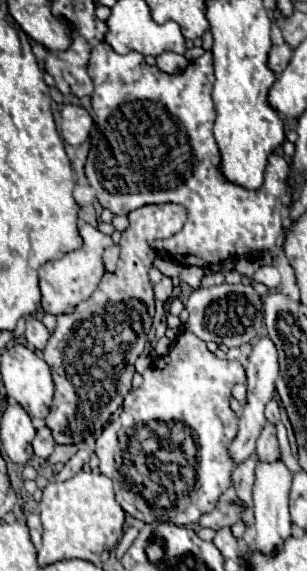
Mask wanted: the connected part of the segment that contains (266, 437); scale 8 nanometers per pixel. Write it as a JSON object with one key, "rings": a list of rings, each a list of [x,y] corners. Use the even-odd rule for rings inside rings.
{"rings":[[[265,424],[261,436],[257,440],[257,458],[259,460],[275,460],[279,458],[279,444],[277,444],[277,430],[273,424]]]}

